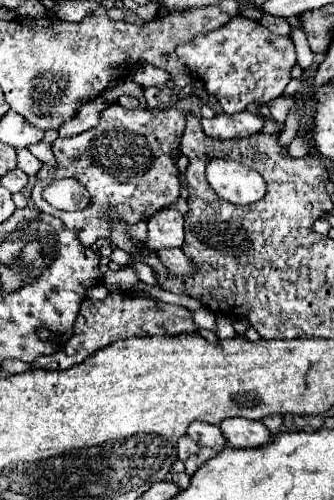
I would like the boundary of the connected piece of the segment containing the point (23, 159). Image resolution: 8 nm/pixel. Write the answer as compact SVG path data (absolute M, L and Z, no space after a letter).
M18 149L18 169L22 169L26 175L34 177L42 169L42 161L36 159L28 149Z

